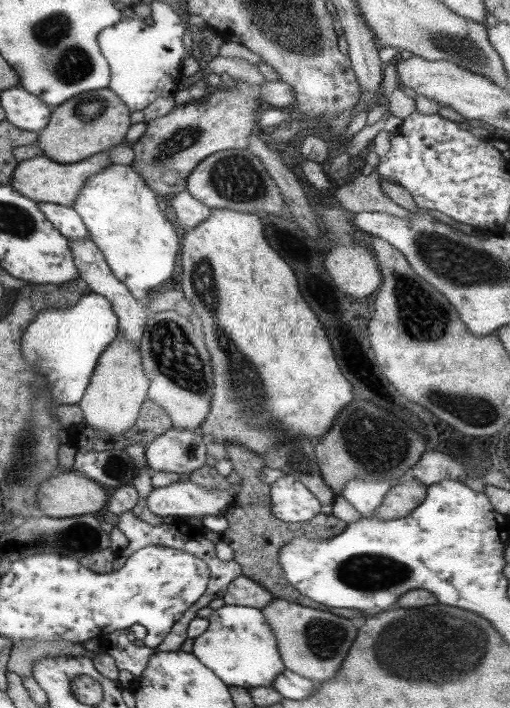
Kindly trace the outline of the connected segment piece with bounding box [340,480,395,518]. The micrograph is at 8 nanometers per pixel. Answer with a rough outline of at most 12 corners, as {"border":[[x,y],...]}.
{"border":[[351,480],[341,491],[363,518],[379,509],[395,482]]}

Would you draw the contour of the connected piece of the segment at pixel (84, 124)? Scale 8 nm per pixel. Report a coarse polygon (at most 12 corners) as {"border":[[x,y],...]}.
{"border":[[107,87],[52,109],[36,145],[71,164],[123,144],[130,110]]}

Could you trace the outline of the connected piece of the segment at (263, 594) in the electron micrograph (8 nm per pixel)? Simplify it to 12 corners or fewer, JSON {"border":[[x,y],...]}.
{"border":[[242,574],[227,585],[225,605],[259,610],[273,596]]}

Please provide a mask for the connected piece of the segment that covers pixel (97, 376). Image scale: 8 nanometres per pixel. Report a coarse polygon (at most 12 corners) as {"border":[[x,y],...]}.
{"border":[[118,330],[76,404],[119,434],[149,386],[138,346]]}

